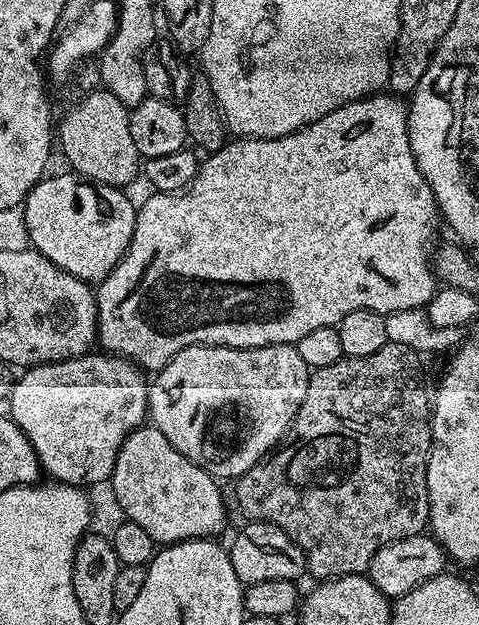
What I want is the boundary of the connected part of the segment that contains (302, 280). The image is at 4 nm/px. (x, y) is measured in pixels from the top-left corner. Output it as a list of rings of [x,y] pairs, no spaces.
[[[367,96],[367,97],[365,97],[365,98],[359,98],[359,99],[358,99],[358,101],[356,101],[356,102],[345,102],[345,104],[344,104],[344,105],[343,105],[343,106],[338,106],[338,107],[336,107],[336,108],[335,108],[335,110],[333,110],[333,111],[332,111],[332,112],[328,112],[328,113],[327,113],[327,114],[325,114],[325,115],[324,115],[324,116],[320,116],[320,120],[316,120],[316,121],[315,121],[315,122],[314,122],[314,123],[313,123],[313,124],[312,124],[312,125],[311,125],[311,126],[304,126],[304,127],[302,127],[302,129],[301,129],[301,130],[294,130],[294,131],[293,131],[293,132],[291,132],[291,133],[290,133],[290,134],[285,134],[285,135],[284,135],[284,136],[280,136],[280,137],[279,137],[279,138],[247,138],[247,137],[245,137],[245,136],[238,136],[238,137],[235,137],[235,138],[234,138],[234,139],[233,139],[233,140],[234,140],[234,141],[235,141],[235,142],[232,142],[232,140],[230,140],[230,141],[227,141],[227,142],[226,142],[226,143],[225,143],[225,145],[223,145],[223,146],[222,146],[222,147],[220,147],[220,149],[219,149],[219,150],[217,150],[217,151],[215,151],[215,152],[214,152],[214,153],[207,153],[207,154],[206,154],[206,155],[205,155],[205,157],[203,157],[203,158],[202,158],[202,159],[201,159],[201,162],[200,162],[200,165],[199,165],[199,167],[198,167],[198,169],[197,169],[197,171],[196,171],[196,173],[195,173],[195,175],[194,175],[194,177],[193,177],[193,178],[191,178],[191,179],[190,179],[190,181],[189,181],[189,182],[187,182],[187,183],[186,183],[186,185],[185,185],[185,186],[183,186],[183,187],[182,187],[182,189],[181,189],[181,190],[175,190],[175,191],[173,191],[173,192],[154,192],[154,193],[151,193],[151,195],[152,195],[152,196],[151,196],[151,198],[150,198],[150,199],[148,199],[148,200],[147,200],[147,202],[146,202],[146,203],[144,203],[144,204],[143,204],[143,206],[141,206],[141,205],[139,205],[139,206],[138,206],[138,207],[137,207],[137,210],[136,210],[136,224],[135,224],[135,225],[134,225],[134,235],[133,235],[133,236],[132,236],[132,240],[131,240],[131,241],[130,241],[130,246],[129,246],[129,248],[128,248],[128,249],[127,249],[127,250],[126,250],[126,255],[125,255],[125,256],[123,256],[123,257],[122,257],[122,259],[121,259],[121,260],[119,260],[119,262],[118,262],[118,263],[117,263],[117,264],[116,264],[116,268],[115,268],[115,269],[114,269],[114,271],[112,271],[112,273],[111,273],[111,274],[109,274],[109,275],[108,275],[108,276],[107,276],[107,277],[106,277],[106,278],[103,278],[103,279],[102,279],[102,281],[101,281],[101,283],[100,283],[100,285],[99,285],[99,286],[98,286],[98,287],[97,287],[97,290],[96,290],[96,297],[97,297],[97,299],[98,299],[98,332],[97,332],[97,335],[96,335],[96,338],[97,338],[97,341],[98,341],[98,342],[99,342],[99,343],[100,343],[100,346],[101,346],[101,342],[102,342],[102,346],[101,346],[101,349],[102,349],[102,350],[103,350],[103,351],[106,351],[106,352],[113,352],[113,353],[114,353],[114,354],[115,354],[115,355],[118,355],[118,356],[125,356],[125,357],[126,357],[126,358],[127,358],[127,359],[130,359],[130,360],[133,360],[133,361],[134,361],[134,362],[135,362],[135,363],[137,363],[137,365],[138,365],[138,366],[139,366],[139,367],[141,367],[141,369],[142,369],[142,370],[143,370],[143,371],[146,371],[146,372],[157,372],[157,371],[159,371],[159,370],[161,370],[161,369],[162,369],[162,367],[163,367],[163,366],[167,366],[167,364],[169,364],[169,362],[170,362],[170,359],[171,359],[171,358],[173,358],[173,357],[174,357],[174,355],[176,355],[176,354],[178,354],[178,353],[179,353],[179,352],[181,352],[181,350],[184,350],[184,349],[186,349],[186,347],[187,347],[187,346],[197,346],[197,345],[199,345],[199,346],[233,346],[233,347],[234,347],[234,349],[236,349],[236,350],[251,350],[251,349],[252,349],[252,347],[254,347],[254,346],[285,346],[285,345],[287,345],[287,344],[297,344],[297,343],[298,343],[298,341],[299,341],[299,340],[300,340],[300,336],[304,336],[304,335],[305,335],[305,334],[306,334],[306,333],[307,333],[307,332],[312,332],[312,331],[313,331],[313,330],[315,330],[315,329],[316,329],[316,328],[324,328],[324,327],[325,327],[325,326],[337,326],[337,324],[338,324],[338,322],[339,322],[339,321],[340,321],[340,320],[344,320],[344,316],[348,316],[348,312],[352,312],[352,311],[353,311],[353,310],[374,310],[374,311],[376,311],[376,313],[378,313],[378,314],[381,314],[381,315],[383,315],[383,316],[385,316],[385,315],[387,315],[387,314],[397,314],[397,313],[398,313],[398,311],[400,311],[400,310],[412,310],[412,309],[415,309],[415,308],[422,308],[422,307],[425,307],[425,305],[426,305],[426,303],[427,303],[427,302],[429,302],[429,300],[430,300],[430,297],[432,297],[432,295],[433,295],[433,294],[434,294],[434,291],[435,291],[435,289],[436,289],[436,277],[435,277],[435,275],[434,275],[434,271],[433,271],[433,269],[432,269],[432,266],[431,266],[431,263],[430,263],[430,262],[429,262],[429,261],[428,261],[428,252],[427,252],[427,256],[426,256],[426,241],[428,241],[428,240],[429,240],[429,238],[430,238],[430,229],[432,229],[432,228],[433,228],[433,226],[434,226],[434,218],[435,218],[435,219],[436,219],[436,207],[435,207],[435,205],[434,205],[434,193],[433,193],[433,192],[431,192],[431,191],[430,191],[430,185],[429,185],[429,184],[428,184],[428,183],[426,183],[426,181],[425,181],[425,180],[424,180],[424,176],[423,176],[423,175],[422,175],[422,173],[421,173],[421,172],[420,172],[420,168],[416,168],[416,160],[415,160],[415,159],[414,159],[414,157],[413,157],[413,156],[412,156],[412,148],[411,148],[411,147],[410,147],[410,145],[409,145],[409,144],[408,144],[408,128],[407,128],[407,127],[406,127],[406,107],[407,107],[407,103],[406,103],[406,102],[405,102],[405,101],[403,101],[403,99],[402,99],[402,98],[401,98],[401,97],[398,97],[398,96],[385,96],[385,97],[386,97],[386,98],[382,98],[382,97],[383,97],[383,96]]]

